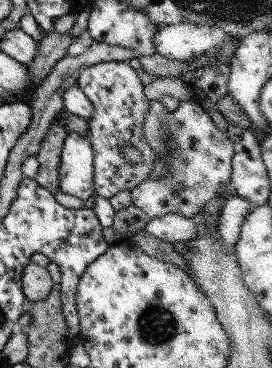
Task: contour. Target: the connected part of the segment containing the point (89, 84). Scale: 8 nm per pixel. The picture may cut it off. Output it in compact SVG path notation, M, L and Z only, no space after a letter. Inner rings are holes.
M108 61L96 63L95 65L85 68L77 78L78 88L84 93L84 96L92 103L93 113L87 120L88 132L87 140L91 144L93 150L93 192L94 194L104 197L105 199L114 196L116 192L128 190L129 192L142 183L149 175L152 168L152 160L154 156L148 143L142 136L142 121L146 110L147 98L143 93L143 85L136 72L124 61ZM131 147L138 151L138 162L131 163L123 157L122 152Z

